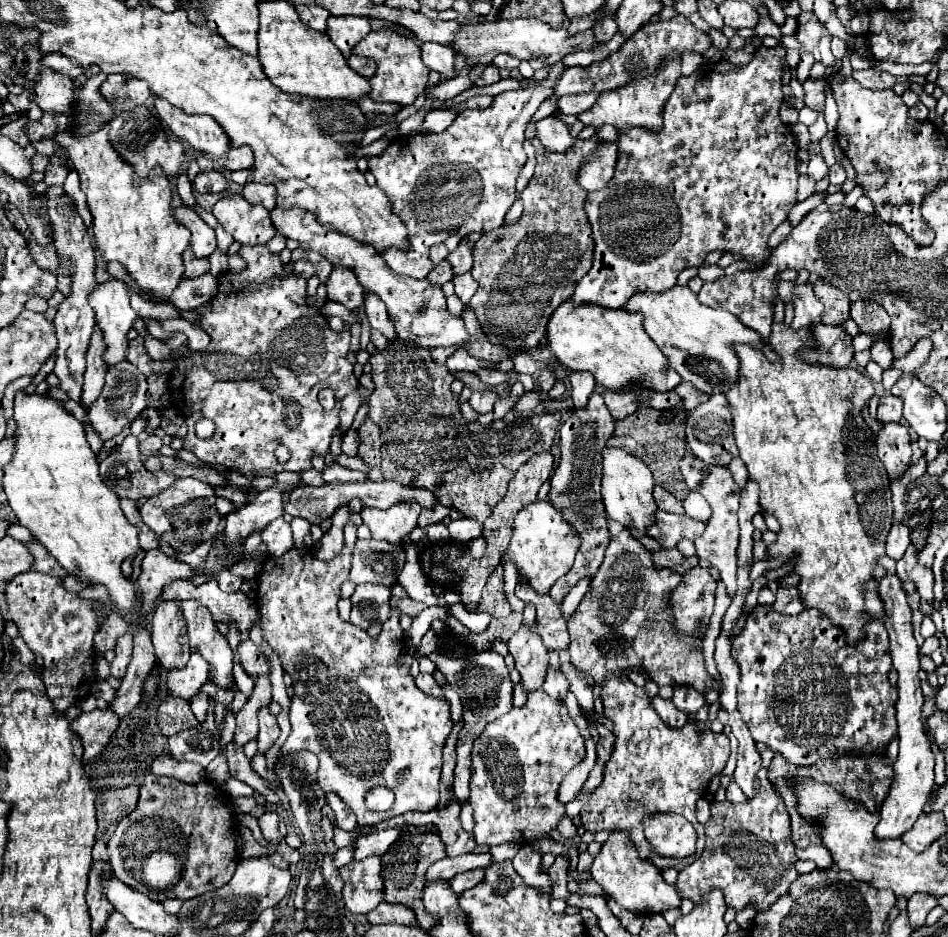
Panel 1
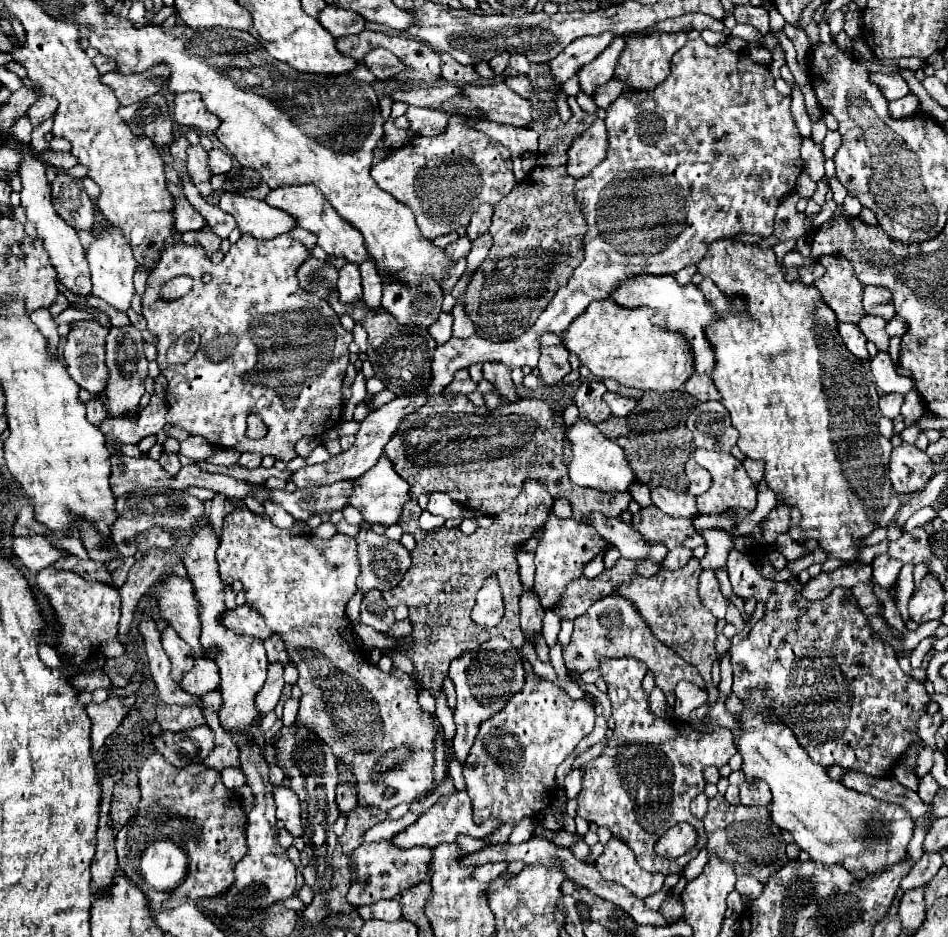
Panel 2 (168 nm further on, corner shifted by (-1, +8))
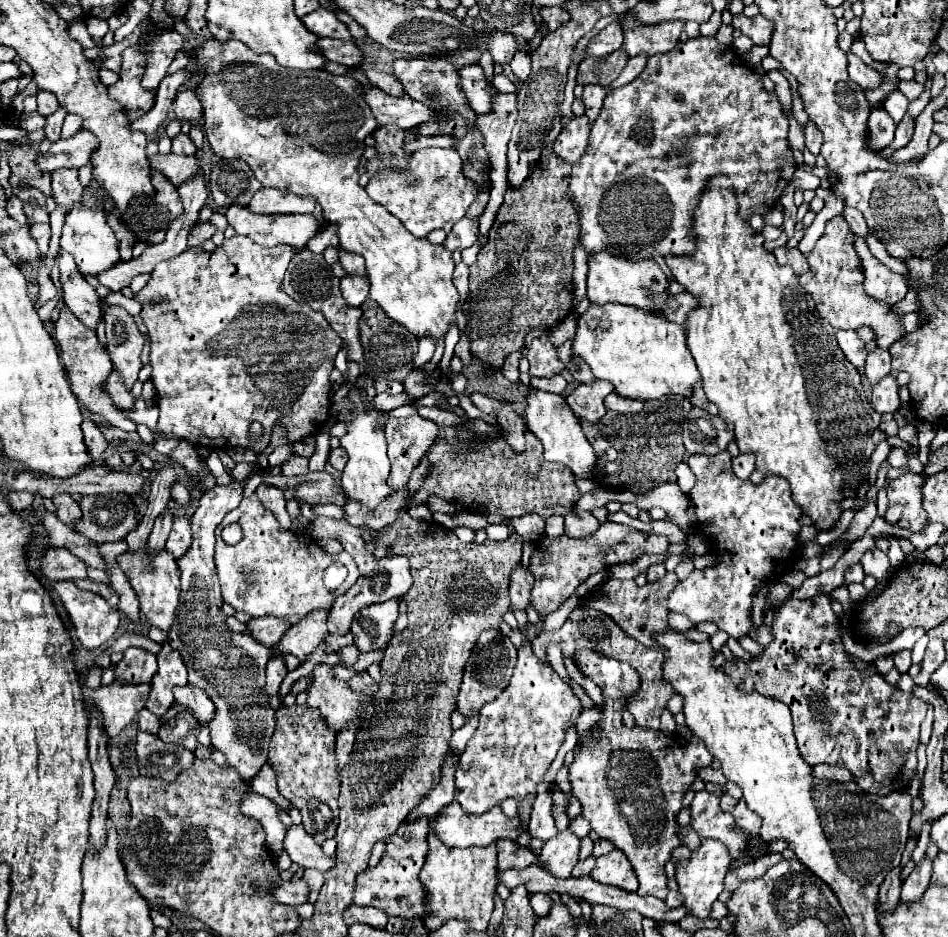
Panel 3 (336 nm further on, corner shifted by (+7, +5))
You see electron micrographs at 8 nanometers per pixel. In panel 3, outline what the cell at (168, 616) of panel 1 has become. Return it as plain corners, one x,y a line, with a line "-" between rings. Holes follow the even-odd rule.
167,642
161,644
161,652
157,654
159,672
155,674
151,686
151,694
147,700
147,710
153,712
157,718
163,718
167,710
175,704
173,700
173,686
187,684
187,668
183,658
177,650
173,650

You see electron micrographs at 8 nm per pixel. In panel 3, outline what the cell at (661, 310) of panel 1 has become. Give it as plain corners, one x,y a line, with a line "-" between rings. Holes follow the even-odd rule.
609,250
603,252
595,252
595,256
589,254
589,270
587,270
587,298
593,304
625,304
625,306
641,306
641,308
653,308
657,312
657,308
653,306
653,302
649,300
649,294
661,294
667,292
667,278
661,272
661,268
653,262
653,260
639,260
639,262
629,262
627,258
621,256
613,256

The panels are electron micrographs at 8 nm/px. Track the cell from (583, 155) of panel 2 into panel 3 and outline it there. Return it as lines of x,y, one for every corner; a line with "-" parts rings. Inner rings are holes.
575,116
573,120
569,120
565,124
561,134
557,136
557,140
553,144
555,154
559,158
563,158
565,162
575,164
583,156
583,152
587,148
589,132
591,132
591,126
589,126
587,116

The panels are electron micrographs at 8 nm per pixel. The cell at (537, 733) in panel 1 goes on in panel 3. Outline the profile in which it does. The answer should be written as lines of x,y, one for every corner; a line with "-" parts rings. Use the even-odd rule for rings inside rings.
531,644
519,648
519,660
509,686
481,708
479,726
459,760
455,800
469,814
483,814
503,800
535,800
535,788
543,780
565,740
565,724
577,720
581,702
559,674
533,654

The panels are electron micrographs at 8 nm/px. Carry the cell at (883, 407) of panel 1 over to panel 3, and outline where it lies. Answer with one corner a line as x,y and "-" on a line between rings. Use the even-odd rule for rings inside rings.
885,376
879,384
873,386
871,390
871,404
877,412
887,414
887,412
897,412
901,402
899,402
899,384
893,376

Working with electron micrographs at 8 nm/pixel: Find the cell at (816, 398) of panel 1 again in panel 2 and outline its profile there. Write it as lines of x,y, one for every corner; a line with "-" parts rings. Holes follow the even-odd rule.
719,239
711,245
711,249
707,251
707,257
703,257
703,261
697,263
697,269
703,277
711,277
715,281
715,285
729,297
733,295
743,295
747,299
747,313
739,315
739,313
727,313
721,315
719,321
711,327
707,327
707,339
711,341
711,345
715,347
715,371
713,371
713,381
715,387
719,389
719,393
723,395
721,403
725,405
725,409
731,415
731,423
733,427
739,431
739,449
751,457
751,459
761,459
765,461
765,481
769,485
769,489
773,489
773,493
787,505
795,507
801,511
801,533
807,539
817,539
819,547
827,553
829,559
841,559
845,563
853,563
857,561
857,553
865,547
863,539
875,531
879,527
879,515
883,515
885,507
891,501
893,489
891,489
891,481
887,477
887,465
889,465
889,453
893,449
891,441
885,439
879,433
879,407
877,407
877,387
871,379
871,371
869,365
865,361
859,361
857,357
853,357
853,353
849,353
849,349
843,345
839,331
837,331
837,317
835,313
823,303
817,287
807,287
801,285
797,281
787,283
783,277
781,267
775,261
775,253
773,249
759,249
755,245
745,245
745,243
737,243
731,239

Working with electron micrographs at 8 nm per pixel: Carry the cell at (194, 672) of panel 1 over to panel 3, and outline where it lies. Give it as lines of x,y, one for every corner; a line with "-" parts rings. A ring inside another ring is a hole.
191,684
177,686
177,688
173,688
173,694
175,694
175,702
183,704
187,708
187,712
193,714
193,718
197,720
199,726
205,726
213,720
215,706
201,688
195,688

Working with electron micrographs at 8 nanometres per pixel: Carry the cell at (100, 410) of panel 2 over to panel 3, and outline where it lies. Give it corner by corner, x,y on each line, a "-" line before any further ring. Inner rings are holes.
83,420
81,428
83,428
83,434
85,434
85,444
87,444
87,448
91,450
93,458
99,460
101,454
103,454
103,452
107,450
107,446
109,446
107,440
103,438
99,426
97,426
95,422
91,422
91,420

